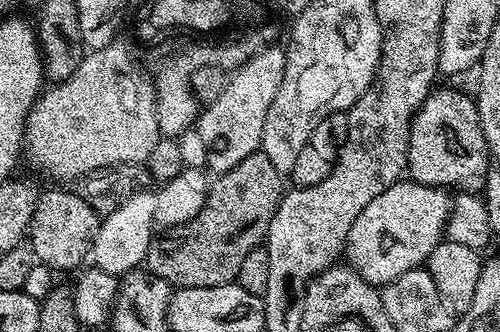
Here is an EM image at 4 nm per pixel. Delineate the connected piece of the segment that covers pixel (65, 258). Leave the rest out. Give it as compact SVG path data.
M51 186L48 192L47 189L40 191L31 219L29 242L33 246L38 263L49 266L52 270L59 271L60 268L61 271L67 272L70 268L78 269L78 264L90 257L101 217L78 192L66 192L63 188L66 187Z

